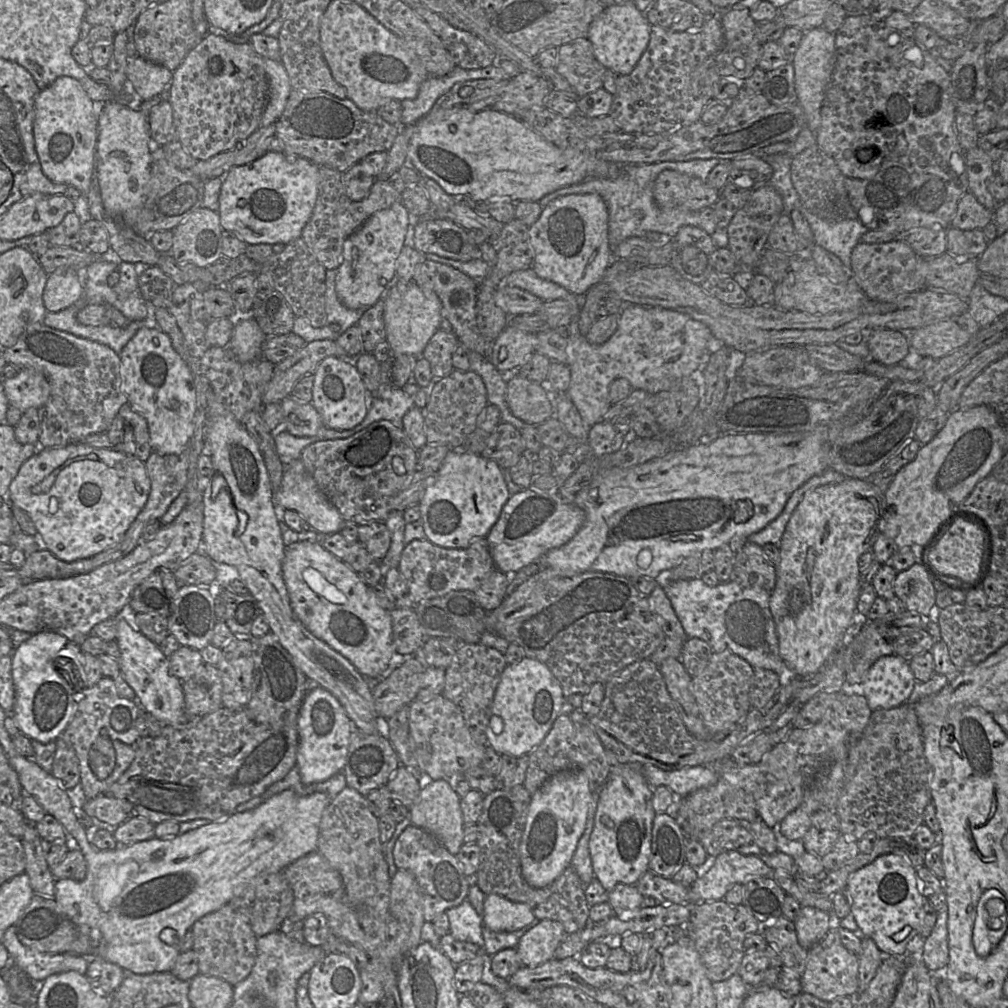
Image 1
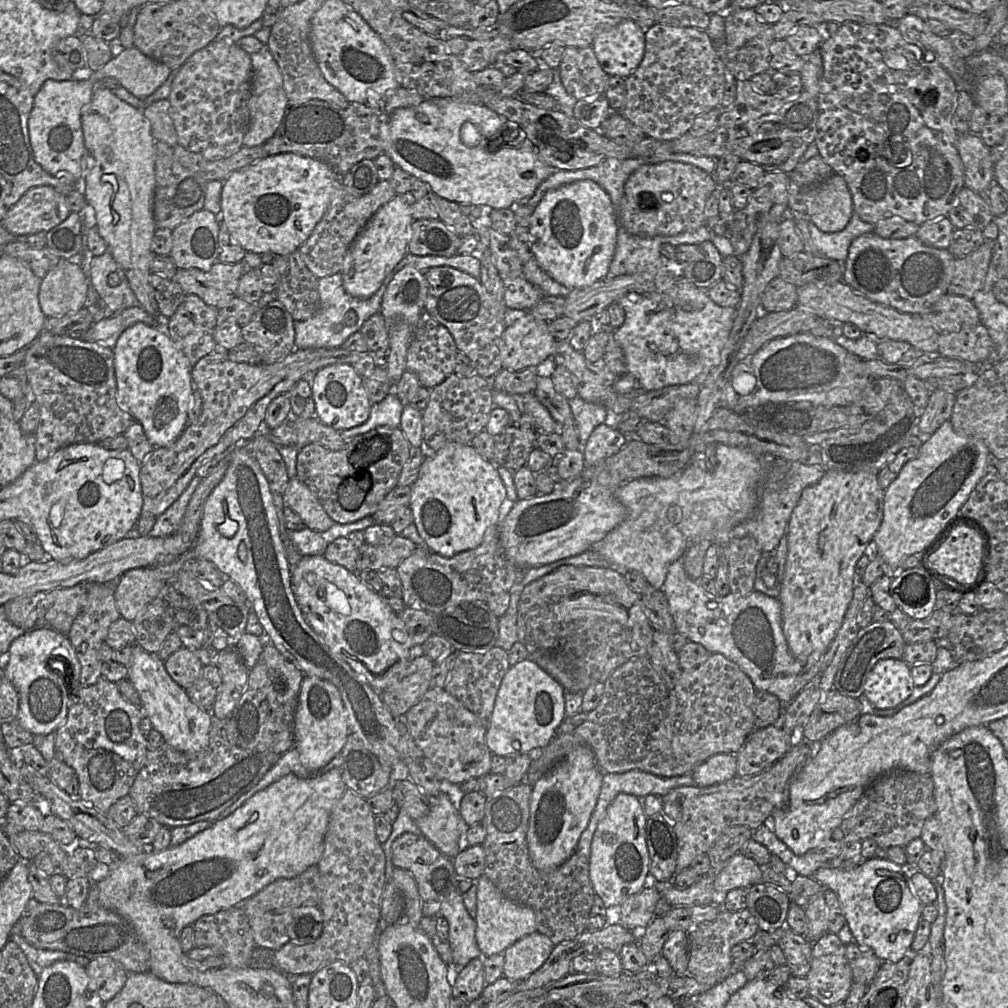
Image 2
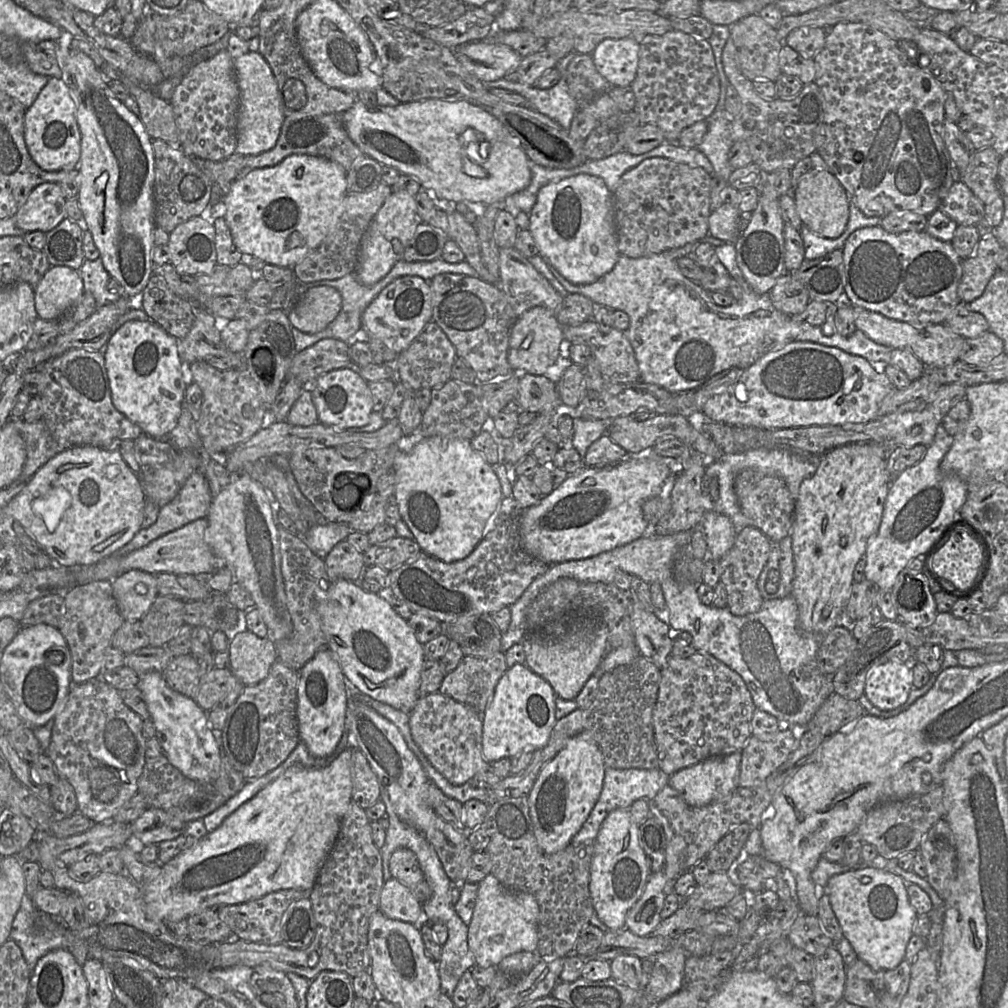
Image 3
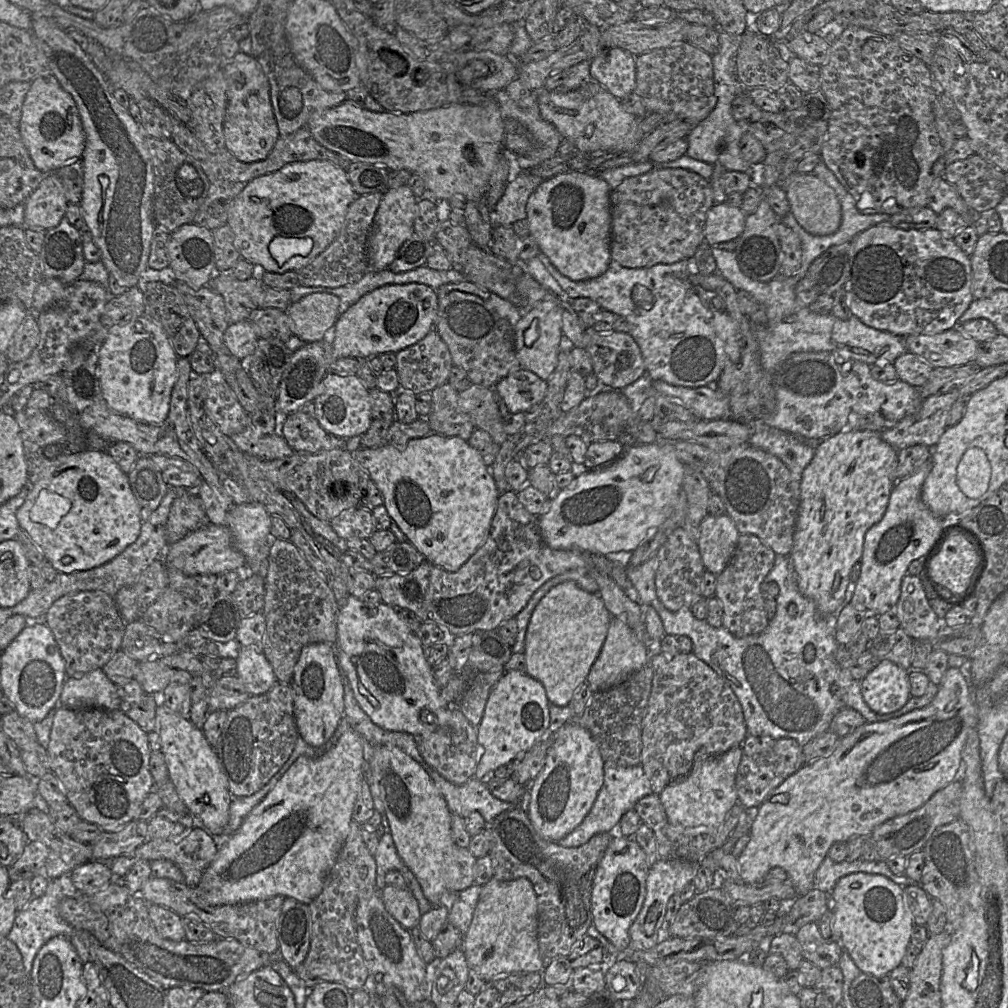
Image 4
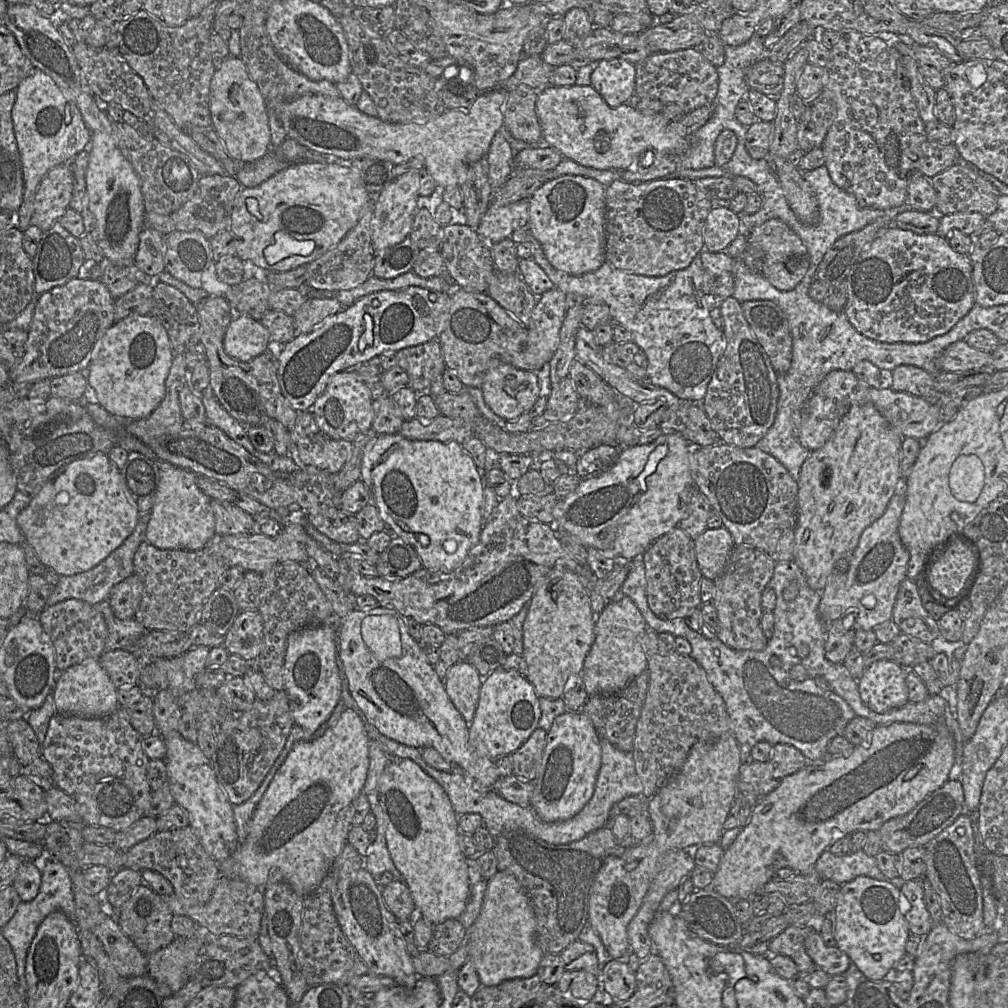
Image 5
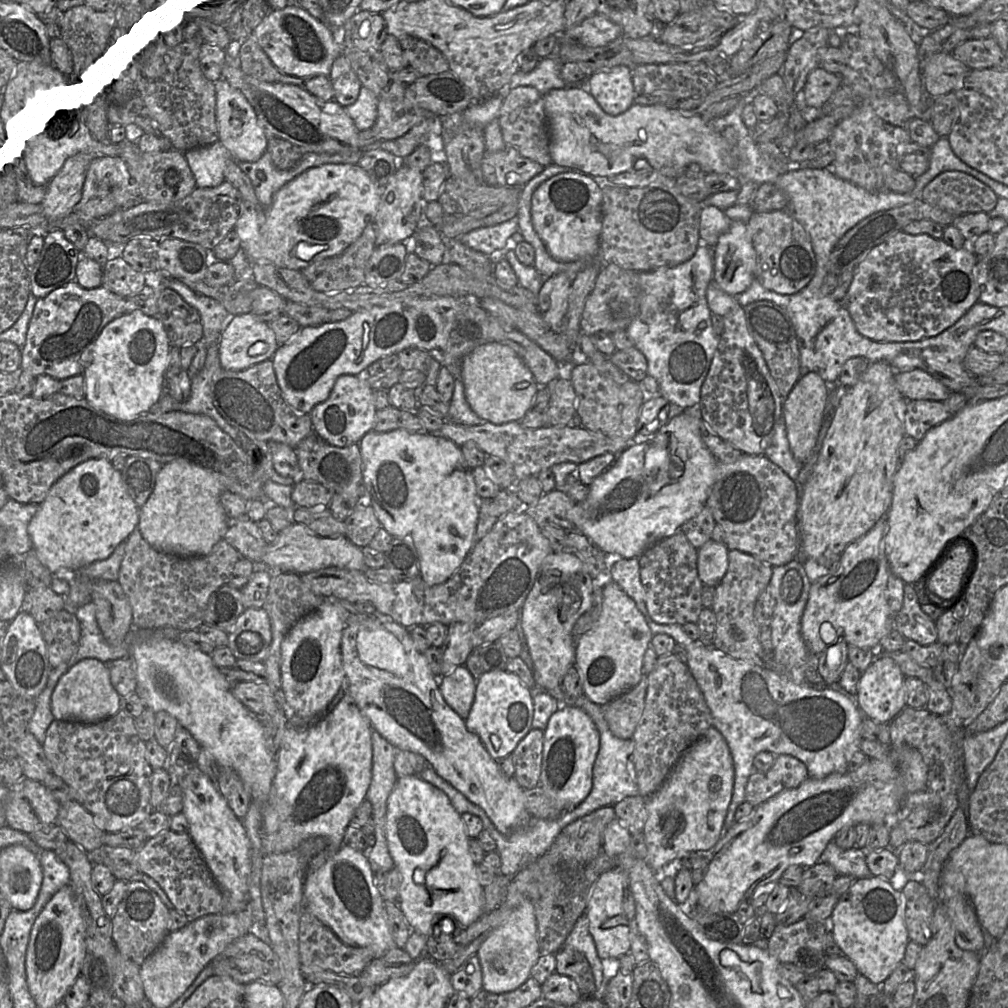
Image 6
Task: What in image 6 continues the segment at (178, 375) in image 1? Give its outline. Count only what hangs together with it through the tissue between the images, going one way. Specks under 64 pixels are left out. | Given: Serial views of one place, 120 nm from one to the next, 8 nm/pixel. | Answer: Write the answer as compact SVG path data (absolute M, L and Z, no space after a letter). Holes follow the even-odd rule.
M141 311L125 312L110 321L92 344L91 362L86 366L85 398L90 405L120 420L133 420L153 409L165 392L165 372L169 364L170 343L161 321Z

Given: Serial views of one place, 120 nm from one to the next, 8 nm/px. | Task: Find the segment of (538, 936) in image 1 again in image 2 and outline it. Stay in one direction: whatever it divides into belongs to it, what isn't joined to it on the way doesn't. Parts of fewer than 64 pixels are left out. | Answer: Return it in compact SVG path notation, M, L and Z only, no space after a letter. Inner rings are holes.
M538 931L524 936L503 952L503 977L515 982L526 979L544 964L553 949L552 941Z

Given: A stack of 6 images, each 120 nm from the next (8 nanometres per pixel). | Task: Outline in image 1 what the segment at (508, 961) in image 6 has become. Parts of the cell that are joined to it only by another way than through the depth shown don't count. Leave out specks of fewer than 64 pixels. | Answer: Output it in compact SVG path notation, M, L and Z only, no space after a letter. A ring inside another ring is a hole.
M488 894L484 900L483 926L495 932L513 932L531 925L535 917L528 905L510 901L496 894Z

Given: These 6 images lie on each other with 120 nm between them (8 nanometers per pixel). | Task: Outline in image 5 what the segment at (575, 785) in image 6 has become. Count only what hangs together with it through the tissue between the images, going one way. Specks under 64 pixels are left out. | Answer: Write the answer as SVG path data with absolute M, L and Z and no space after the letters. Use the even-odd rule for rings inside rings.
M567 710L557 716L547 740L534 781L531 807L545 822L560 822L579 813L591 799L601 766L600 737L591 719L583 712Z

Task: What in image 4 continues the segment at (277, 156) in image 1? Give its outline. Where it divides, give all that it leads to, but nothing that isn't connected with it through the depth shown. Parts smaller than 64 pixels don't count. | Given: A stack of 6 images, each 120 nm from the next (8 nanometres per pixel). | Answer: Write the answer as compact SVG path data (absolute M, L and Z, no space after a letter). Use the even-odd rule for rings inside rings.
M322 160L293 162L246 183L229 208L227 224L234 234L234 246L241 258L253 265L261 265L268 272L298 272L336 238L349 205L357 196L344 169Z

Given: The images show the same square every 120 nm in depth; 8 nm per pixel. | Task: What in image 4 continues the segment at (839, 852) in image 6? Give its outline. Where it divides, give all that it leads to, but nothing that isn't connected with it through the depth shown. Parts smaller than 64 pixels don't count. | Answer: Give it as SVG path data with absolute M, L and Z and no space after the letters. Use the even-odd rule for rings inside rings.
M826 856L816 871L814 887L823 892L830 893L840 878L857 872L883 875L902 887L911 884L910 879L904 874L893 874L888 868L886 861L881 859L866 861L860 858L855 861L835 862L829 856Z

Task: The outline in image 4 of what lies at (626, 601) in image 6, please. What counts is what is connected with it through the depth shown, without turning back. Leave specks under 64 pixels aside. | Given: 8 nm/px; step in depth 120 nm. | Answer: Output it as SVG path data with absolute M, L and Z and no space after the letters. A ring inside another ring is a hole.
M612 617L602 649L593 663L586 681L593 692L604 691L625 681L634 672L645 666L651 650L634 631L618 617Z

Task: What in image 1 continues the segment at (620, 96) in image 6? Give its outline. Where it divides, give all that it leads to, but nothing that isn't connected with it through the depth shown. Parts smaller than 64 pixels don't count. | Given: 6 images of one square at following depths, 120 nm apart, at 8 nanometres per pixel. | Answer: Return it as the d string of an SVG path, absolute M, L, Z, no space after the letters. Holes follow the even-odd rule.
M606 4L605 9L591 22L587 37L596 59L619 75L628 75L636 67L650 40L651 24L645 13L633 4Z

